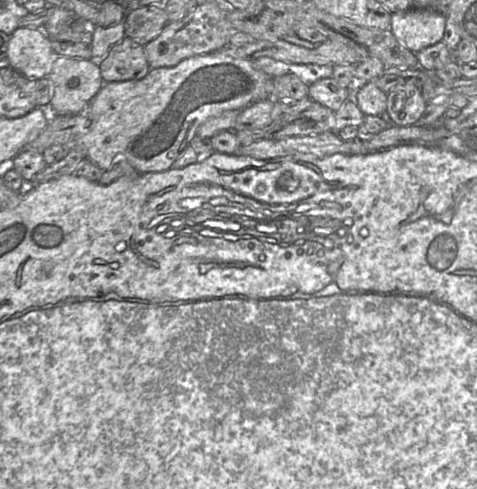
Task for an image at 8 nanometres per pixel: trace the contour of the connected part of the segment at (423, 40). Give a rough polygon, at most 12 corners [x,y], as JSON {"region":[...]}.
{"region":[[391,14],[389,30],[411,52],[442,41],[446,16]]}

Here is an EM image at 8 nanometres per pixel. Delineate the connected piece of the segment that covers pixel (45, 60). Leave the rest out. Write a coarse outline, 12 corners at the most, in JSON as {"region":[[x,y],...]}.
{"region":[[19,27],[9,38],[9,67],[47,77],[55,57],[41,29]]}

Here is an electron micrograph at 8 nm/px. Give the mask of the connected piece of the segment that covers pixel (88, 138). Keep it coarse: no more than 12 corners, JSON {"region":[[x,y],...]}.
{"region":[[215,51],[104,83],[80,148],[102,171],[168,171],[206,120],[273,98]]}

